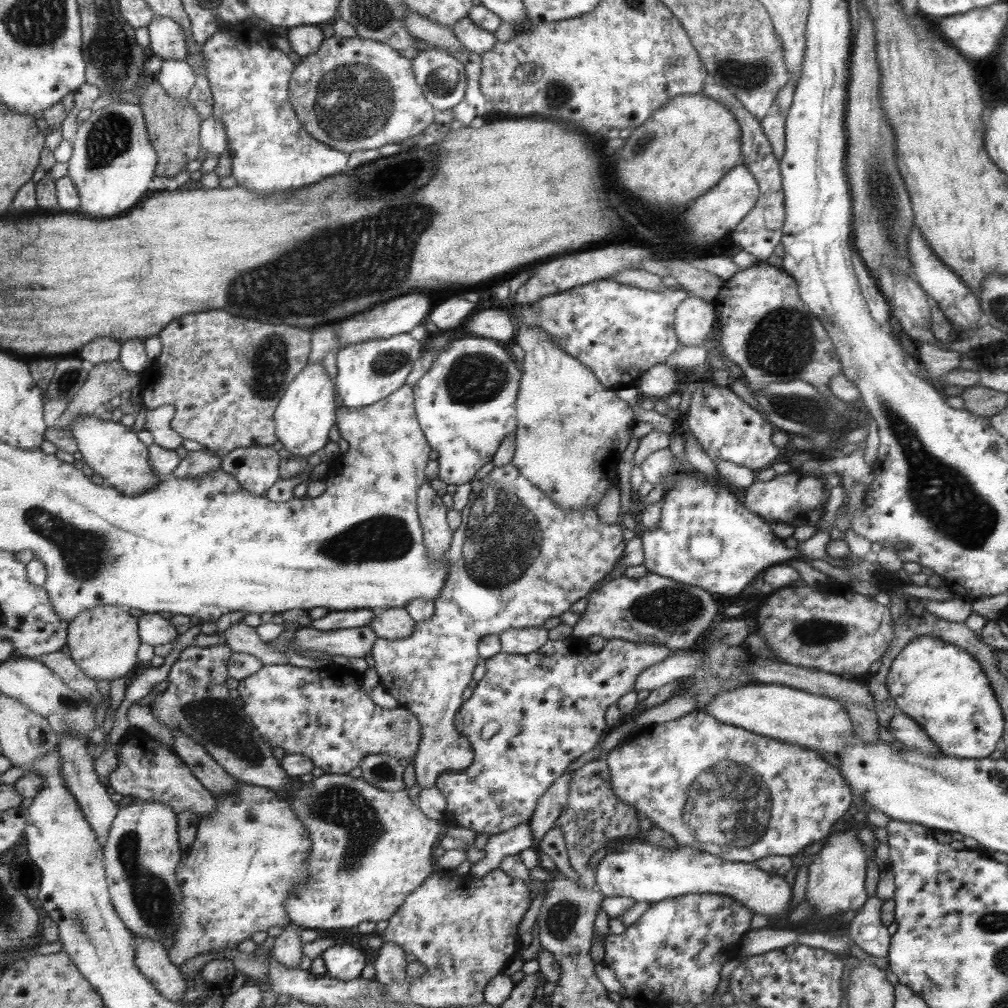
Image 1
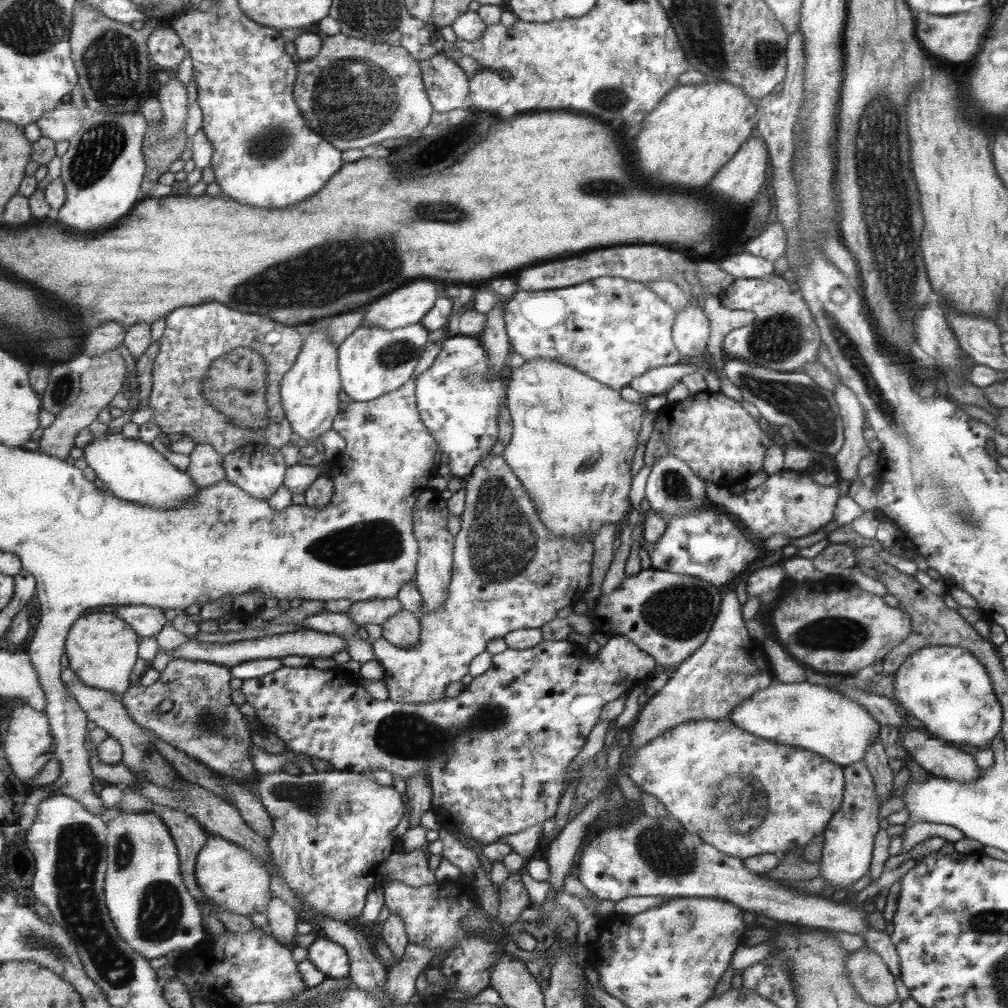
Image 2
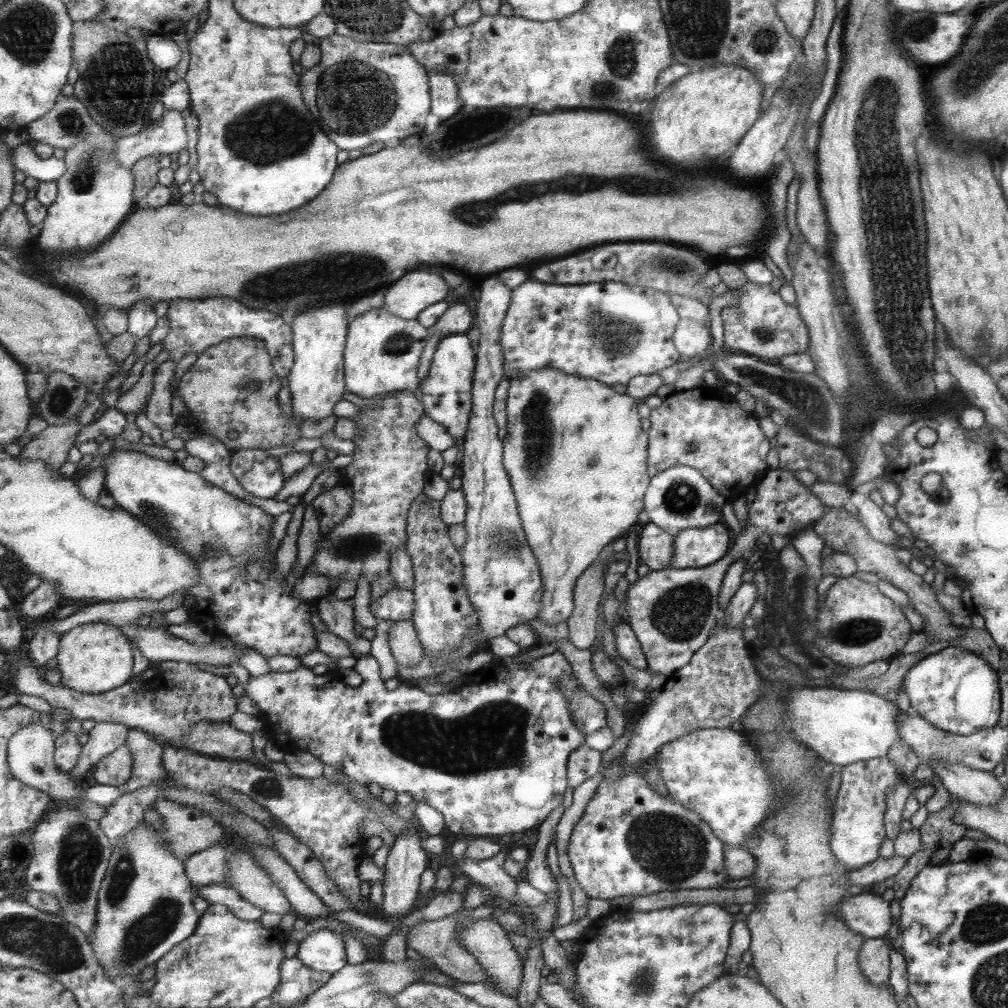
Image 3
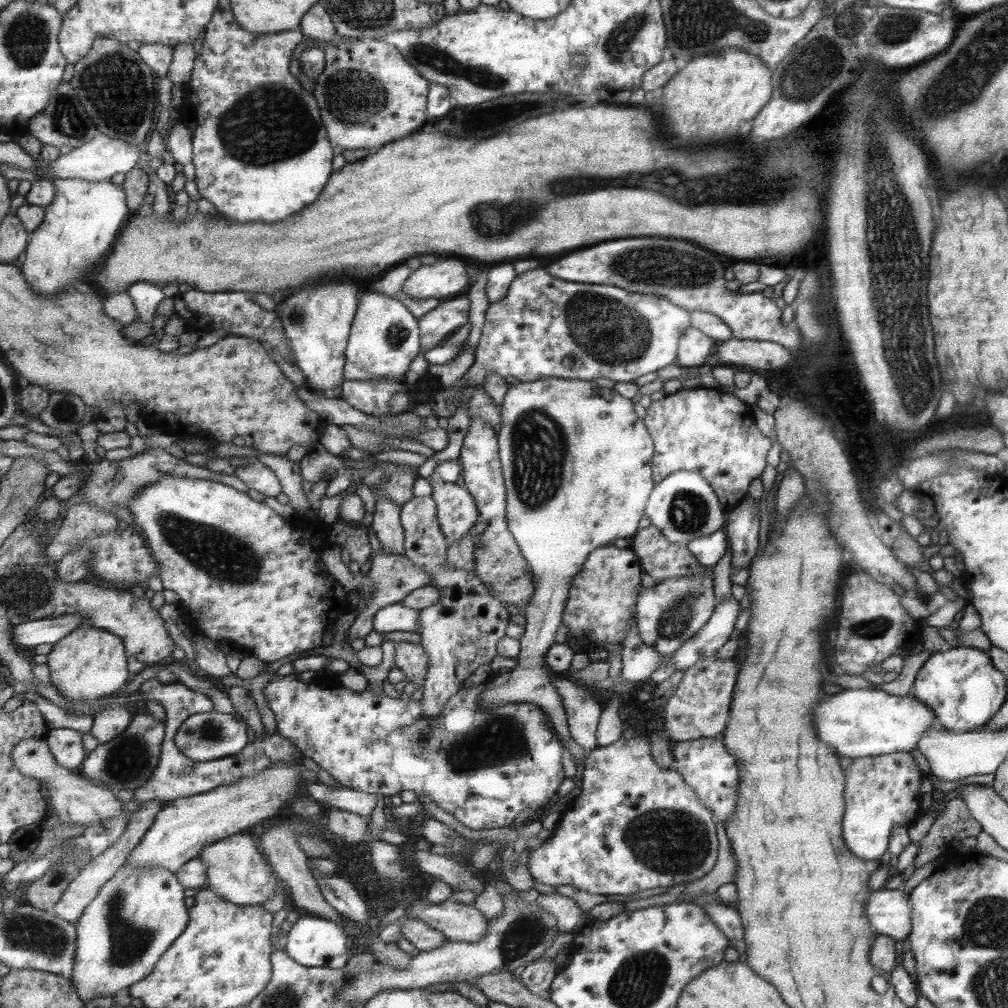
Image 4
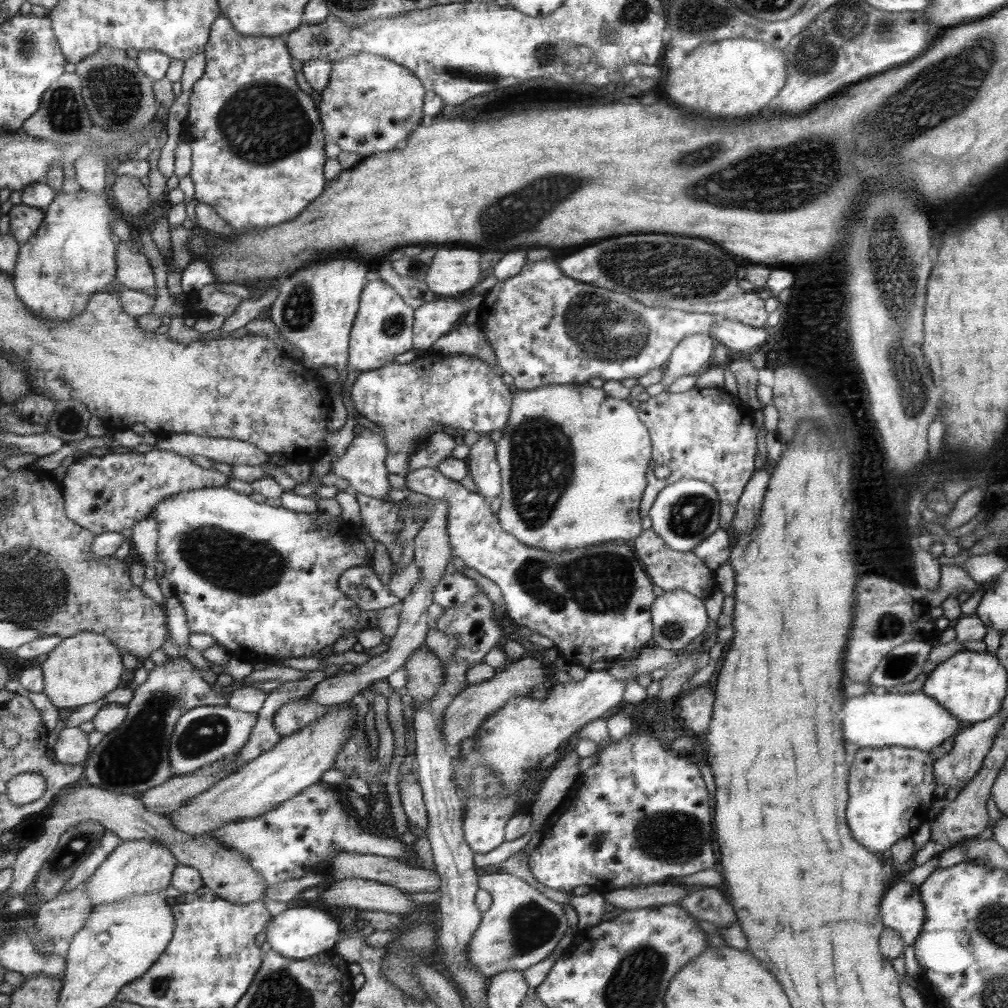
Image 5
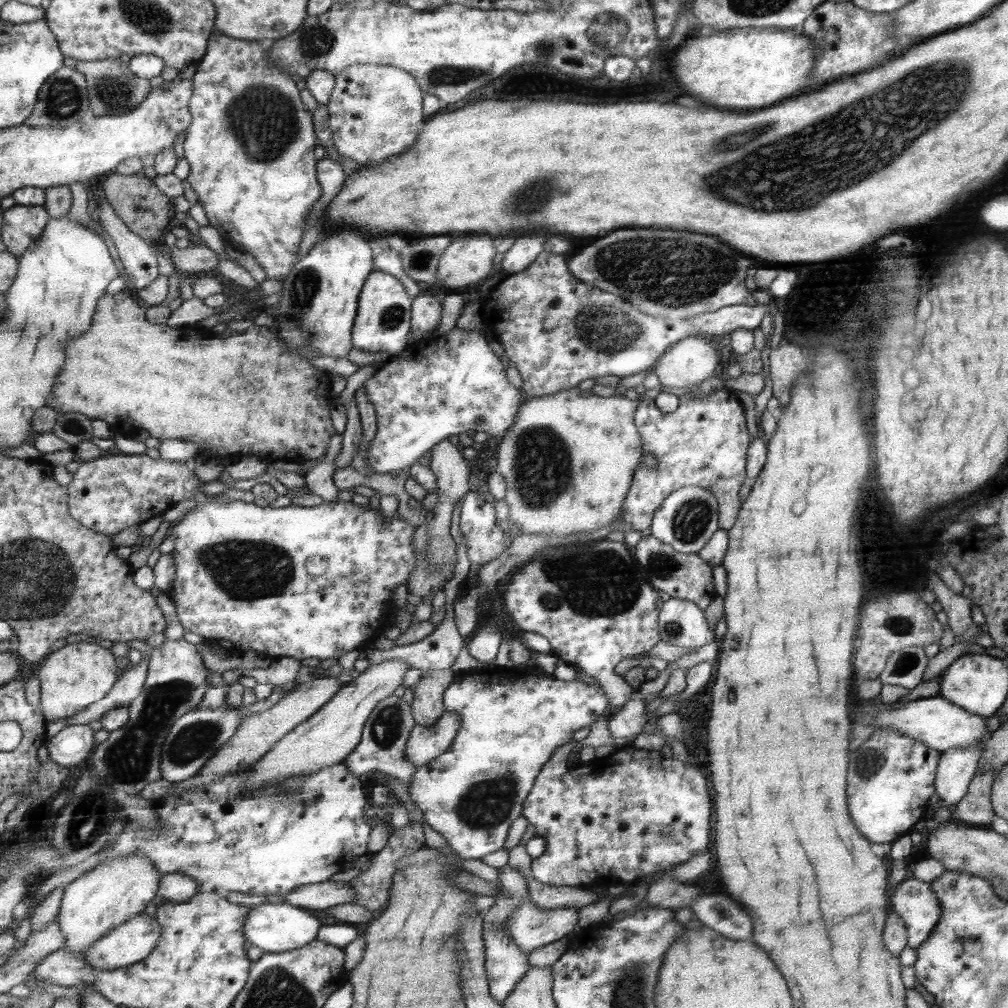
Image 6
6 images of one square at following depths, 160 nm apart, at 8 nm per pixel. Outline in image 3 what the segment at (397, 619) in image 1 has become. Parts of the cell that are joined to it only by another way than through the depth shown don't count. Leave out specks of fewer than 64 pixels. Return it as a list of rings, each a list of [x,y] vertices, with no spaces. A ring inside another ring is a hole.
[[[410,620],[394,622],[386,640],[397,665],[417,667],[417,664],[422,661],[422,655],[425,652]]]

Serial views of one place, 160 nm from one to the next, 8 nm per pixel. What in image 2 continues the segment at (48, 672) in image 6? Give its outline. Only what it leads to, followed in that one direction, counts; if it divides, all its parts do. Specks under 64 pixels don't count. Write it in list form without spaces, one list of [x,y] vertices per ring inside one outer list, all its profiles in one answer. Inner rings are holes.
[[[96,612],[78,618],[71,629],[67,643],[66,656],[69,667],[77,673],[81,681],[90,687],[110,690],[122,697],[133,684],[131,672],[139,660],[141,638],[129,622],[115,613]]]

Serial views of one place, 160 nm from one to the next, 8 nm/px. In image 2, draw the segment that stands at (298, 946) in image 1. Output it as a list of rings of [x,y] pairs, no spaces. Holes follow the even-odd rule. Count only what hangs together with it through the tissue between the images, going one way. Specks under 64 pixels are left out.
[[[273,890],[272,893],[273,896],[270,900],[269,910],[267,910],[268,922],[272,928],[272,934],[285,946],[293,946],[294,948],[295,934],[297,934],[297,922],[300,922],[302,919],[293,906],[291,906],[288,902],[285,902],[285,900],[283,900],[279,895],[275,895]]]

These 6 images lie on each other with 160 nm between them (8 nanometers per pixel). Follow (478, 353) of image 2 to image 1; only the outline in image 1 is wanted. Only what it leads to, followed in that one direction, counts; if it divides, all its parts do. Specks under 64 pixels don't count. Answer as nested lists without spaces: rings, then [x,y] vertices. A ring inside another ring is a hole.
[[[464,337],[452,340],[445,348],[413,386],[414,413],[427,443],[438,454],[436,461],[439,472],[436,478],[447,485],[462,485],[475,479],[475,473],[491,460],[507,434],[513,435],[517,429],[515,400],[521,378],[519,370],[495,339]]]

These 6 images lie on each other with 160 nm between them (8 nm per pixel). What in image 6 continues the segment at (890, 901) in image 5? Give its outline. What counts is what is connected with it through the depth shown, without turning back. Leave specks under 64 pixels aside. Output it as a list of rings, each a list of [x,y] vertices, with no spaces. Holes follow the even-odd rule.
[[[913,877],[904,880],[891,897],[891,912],[897,913],[906,928],[906,945],[919,948],[942,917],[942,907],[930,883]]]

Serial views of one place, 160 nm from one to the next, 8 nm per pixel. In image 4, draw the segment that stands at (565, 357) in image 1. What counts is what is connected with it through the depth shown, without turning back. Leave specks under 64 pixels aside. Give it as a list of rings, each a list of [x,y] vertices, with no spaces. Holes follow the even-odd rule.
[[[551,376],[533,382],[510,382],[500,410],[498,458],[506,491],[506,525],[525,558],[526,566],[530,568],[534,592],[525,607],[520,609],[525,618],[522,626],[525,633],[518,641],[520,650],[514,659],[517,664],[513,670],[493,676],[488,681],[478,706],[484,710],[501,703],[533,703],[541,707],[571,758],[577,760],[585,758],[589,750],[581,748],[569,734],[566,711],[546,668],[545,654],[554,645],[557,626],[562,623],[571,577],[581,569],[588,554],[615,538],[627,540],[627,536],[636,533],[637,522],[643,516],[645,502],[649,502],[655,485],[651,482],[653,438],[647,434],[644,420],[635,416],[633,404],[613,388],[598,387],[595,380],[567,380]]]

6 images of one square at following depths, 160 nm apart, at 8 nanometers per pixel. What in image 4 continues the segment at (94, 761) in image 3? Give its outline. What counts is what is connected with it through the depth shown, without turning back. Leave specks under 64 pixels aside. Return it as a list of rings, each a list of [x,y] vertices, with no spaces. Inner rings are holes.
[[[111,706],[103,714],[94,716],[94,727],[90,734],[99,740],[99,744],[105,744],[120,734],[131,724],[134,714],[125,706]]]

